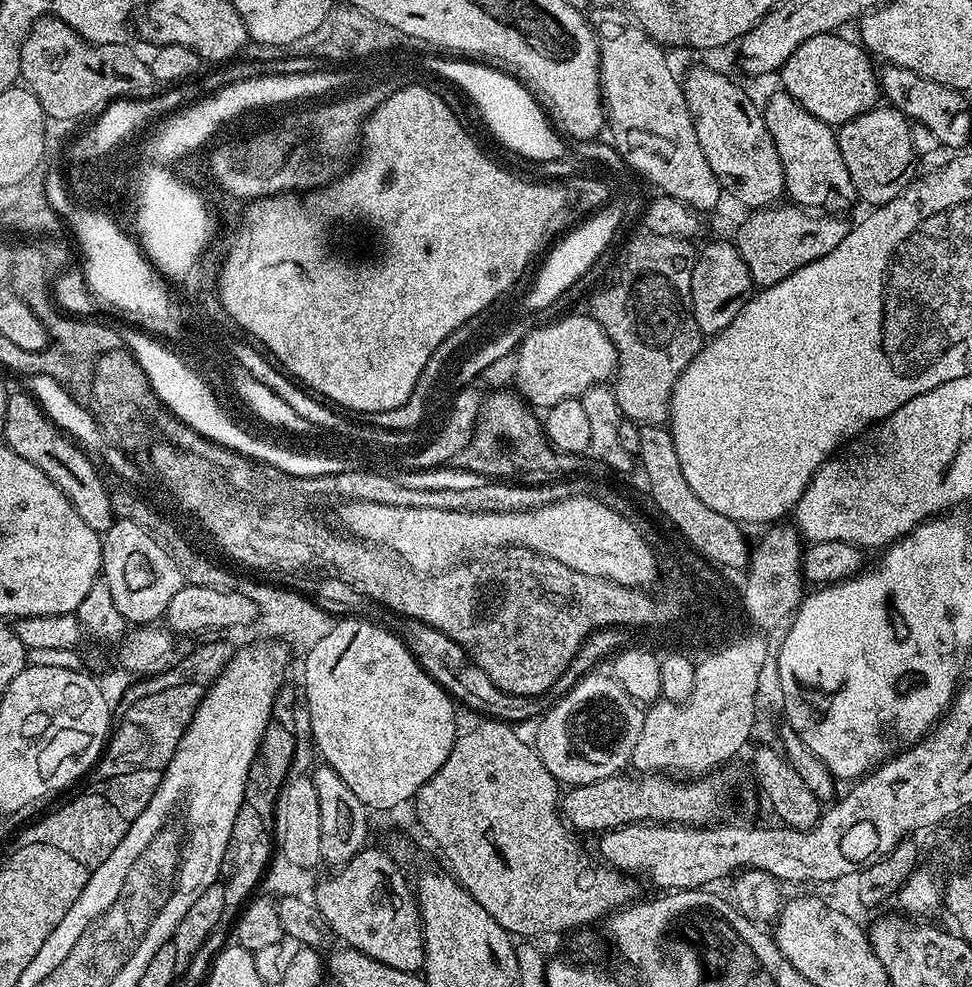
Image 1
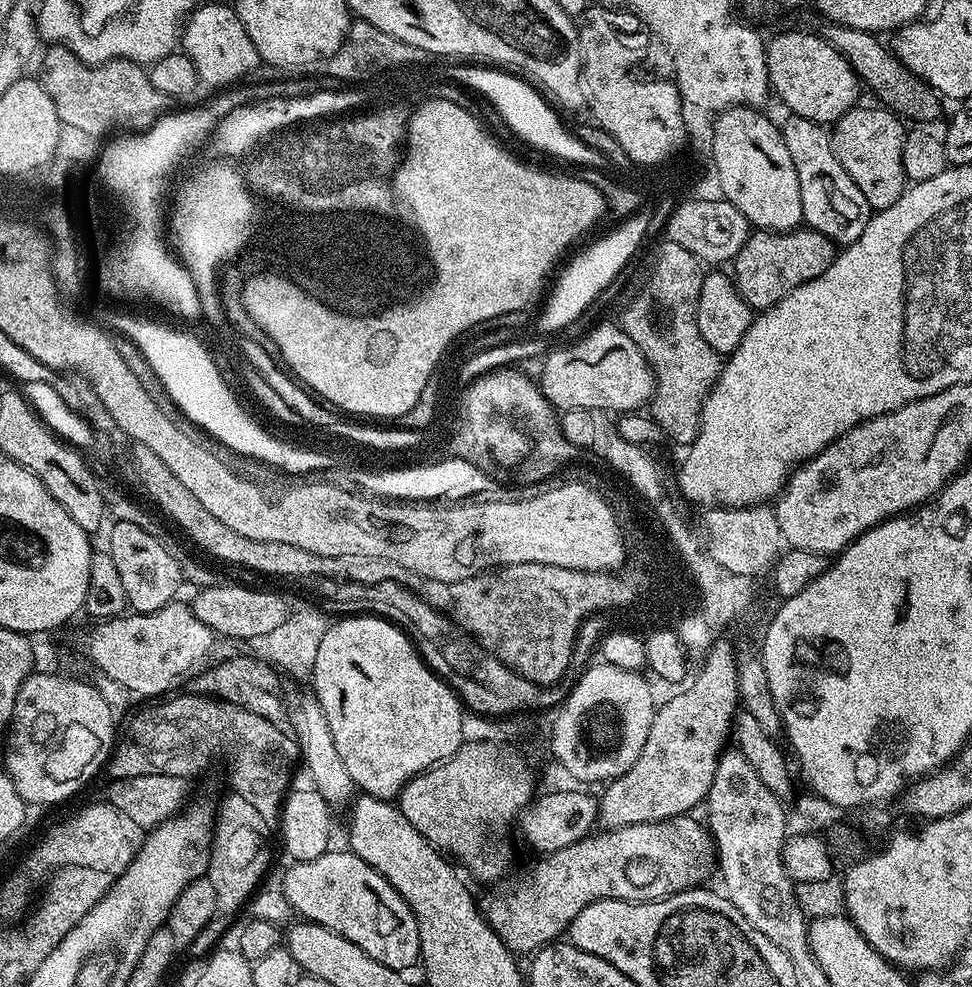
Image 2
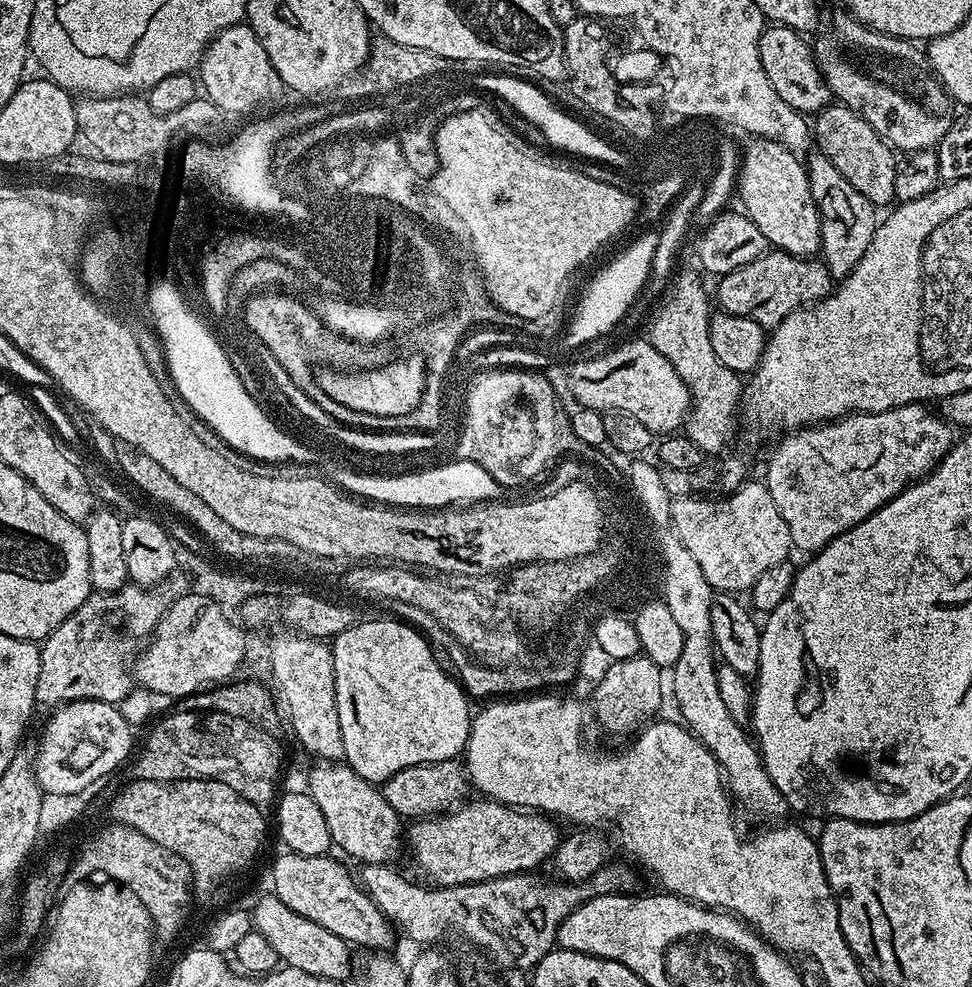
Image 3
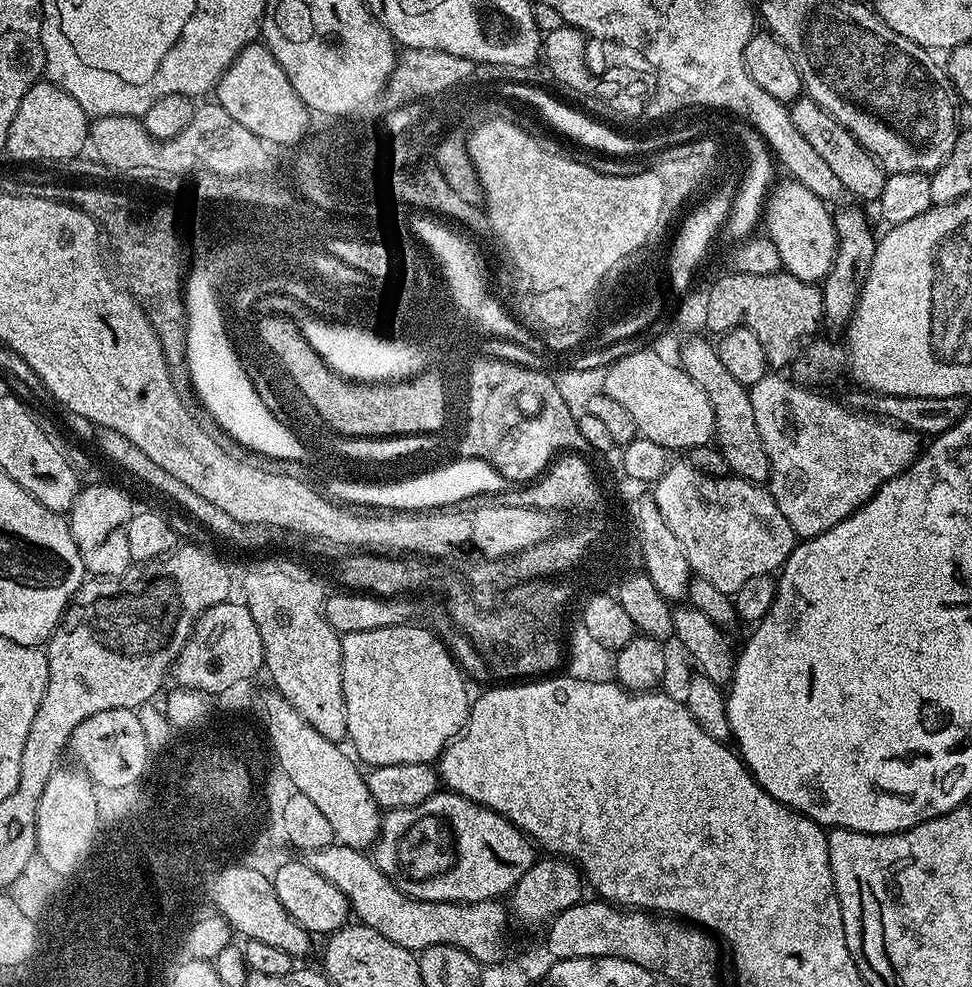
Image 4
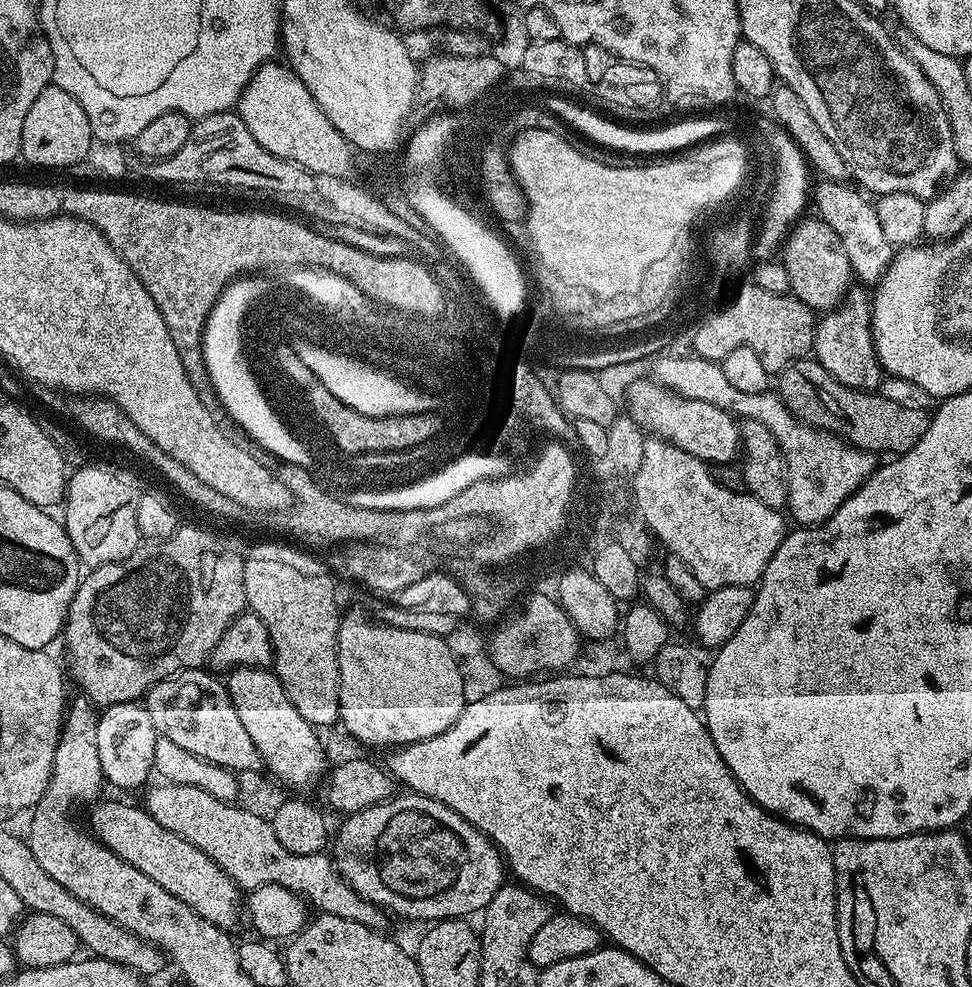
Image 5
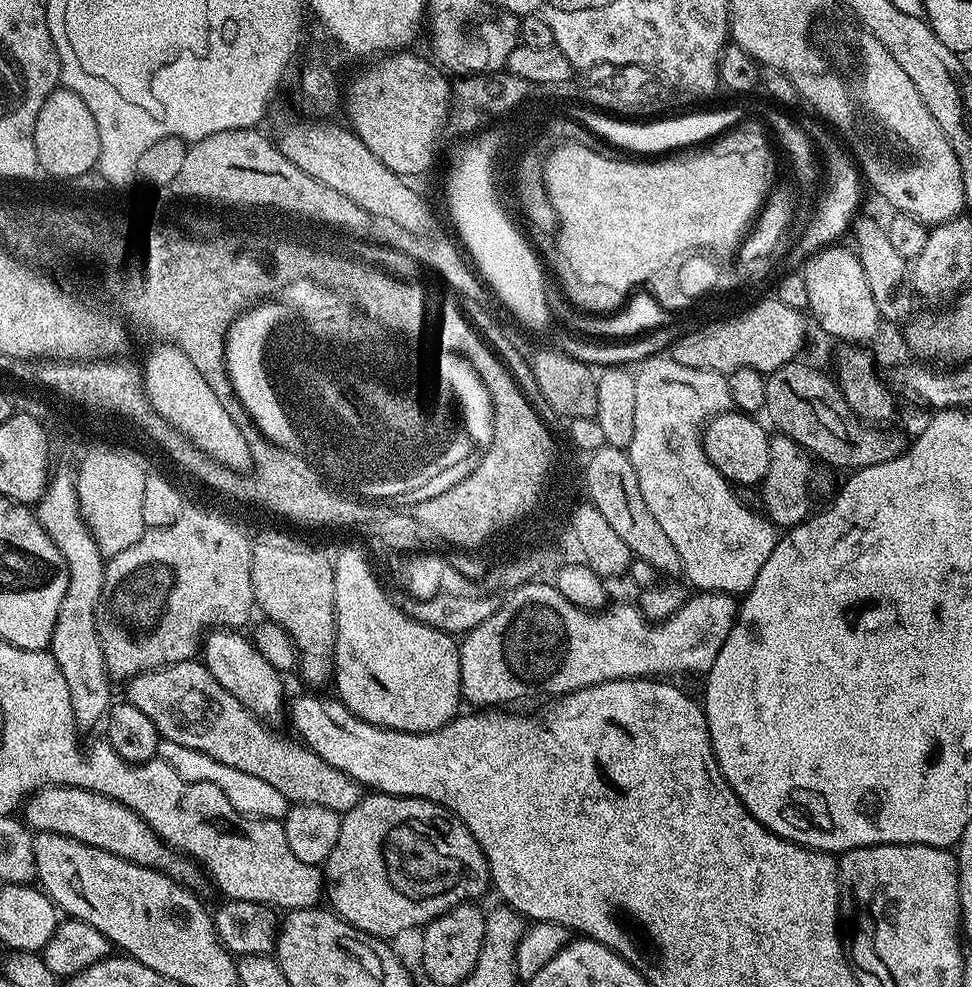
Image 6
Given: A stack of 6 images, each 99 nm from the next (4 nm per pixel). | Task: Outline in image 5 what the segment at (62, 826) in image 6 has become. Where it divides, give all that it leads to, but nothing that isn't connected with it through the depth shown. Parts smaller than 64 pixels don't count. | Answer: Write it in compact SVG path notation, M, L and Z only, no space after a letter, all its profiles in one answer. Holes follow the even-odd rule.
M104 800L95 804L91 805L92 813L88 816L87 827L91 835L118 854L122 862L134 866L134 870L142 870L142 874L158 882L162 890L186 902L186 906L206 922L232 930L240 916L240 908L242 912L242 892L209 856L202 854L198 846L186 842L186 838L178 838L178 834L166 830L166 826L158 826L147 807L123 804L120 800Z

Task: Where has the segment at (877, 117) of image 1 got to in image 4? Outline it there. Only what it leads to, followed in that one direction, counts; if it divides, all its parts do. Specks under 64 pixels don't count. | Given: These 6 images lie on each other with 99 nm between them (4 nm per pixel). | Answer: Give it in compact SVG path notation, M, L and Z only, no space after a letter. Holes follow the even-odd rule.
M807 94L793 100L790 111L794 126L798 126L802 138L806 138L806 142L814 146L815 153L826 162L826 166L834 170L834 178L842 182L845 193L849 197L852 195L860 200L876 202L882 194L886 173L879 162L855 140L851 132L836 123L836 119L826 110L822 110L822 106L818 106L818 102L811 100Z

